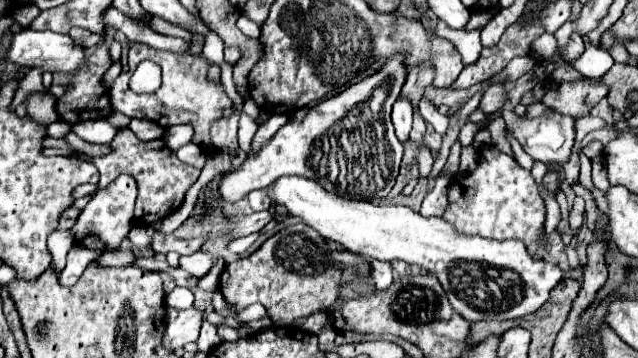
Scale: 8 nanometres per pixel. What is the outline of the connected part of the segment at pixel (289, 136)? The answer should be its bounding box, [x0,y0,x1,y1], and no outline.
[221,54,405,202]

